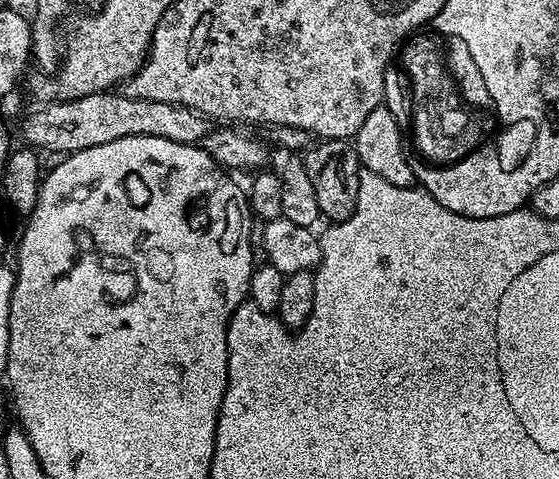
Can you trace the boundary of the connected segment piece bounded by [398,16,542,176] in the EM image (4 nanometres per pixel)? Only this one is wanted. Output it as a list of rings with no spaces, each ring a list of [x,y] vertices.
[[[436,16],[423,30],[403,41],[398,52],[398,64],[399,60],[404,67],[400,80],[404,83],[408,105],[399,109],[398,119],[404,133],[404,153],[410,162],[410,170],[414,170],[416,176],[422,172],[452,172],[452,167],[458,166],[458,162],[466,162],[466,158],[486,150],[498,157],[500,168],[507,172],[528,164],[528,156],[532,156],[540,142],[540,124],[527,118],[504,120],[504,112],[500,112],[500,104],[496,104],[496,96],[492,96],[492,88],[488,88],[488,76],[484,76],[484,68],[480,68],[476,56],[472,56],[472,48],[468,48],[464,36],[457,32],[444,32]]]

